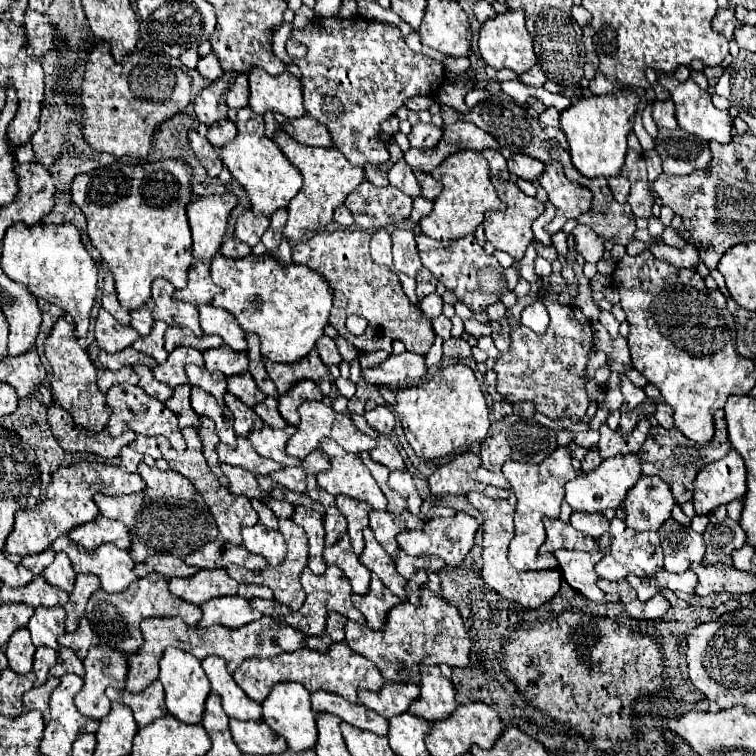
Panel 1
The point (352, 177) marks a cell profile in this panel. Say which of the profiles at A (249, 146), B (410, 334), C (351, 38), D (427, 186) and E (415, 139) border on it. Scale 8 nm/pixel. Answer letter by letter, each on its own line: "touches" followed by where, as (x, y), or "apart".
A: touches (293, 165)
B: touches (308, 235)
C: touches (347, 158)
D: apart
E: apart

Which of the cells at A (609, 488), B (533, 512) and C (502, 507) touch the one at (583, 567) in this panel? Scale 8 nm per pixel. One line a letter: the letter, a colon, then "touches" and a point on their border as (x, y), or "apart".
A: apart
B: touches (556, 559)
C: touches (561, 573)

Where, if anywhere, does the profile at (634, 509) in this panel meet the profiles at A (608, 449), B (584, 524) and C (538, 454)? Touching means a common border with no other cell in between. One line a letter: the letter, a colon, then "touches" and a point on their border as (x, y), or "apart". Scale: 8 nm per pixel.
A: apart
B: apart
C: apart

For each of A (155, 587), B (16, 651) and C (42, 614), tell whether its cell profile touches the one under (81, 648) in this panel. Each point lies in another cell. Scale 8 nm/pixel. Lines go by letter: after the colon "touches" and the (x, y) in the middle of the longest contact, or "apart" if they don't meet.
A: touches (92, 629)
B: apart
C: touches (58, 637)

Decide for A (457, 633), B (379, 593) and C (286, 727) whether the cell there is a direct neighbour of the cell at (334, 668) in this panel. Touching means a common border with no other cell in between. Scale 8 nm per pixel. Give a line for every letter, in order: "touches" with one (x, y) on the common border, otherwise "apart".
A: touches (366, 657)
B: apart
C: touches (286, 681)

